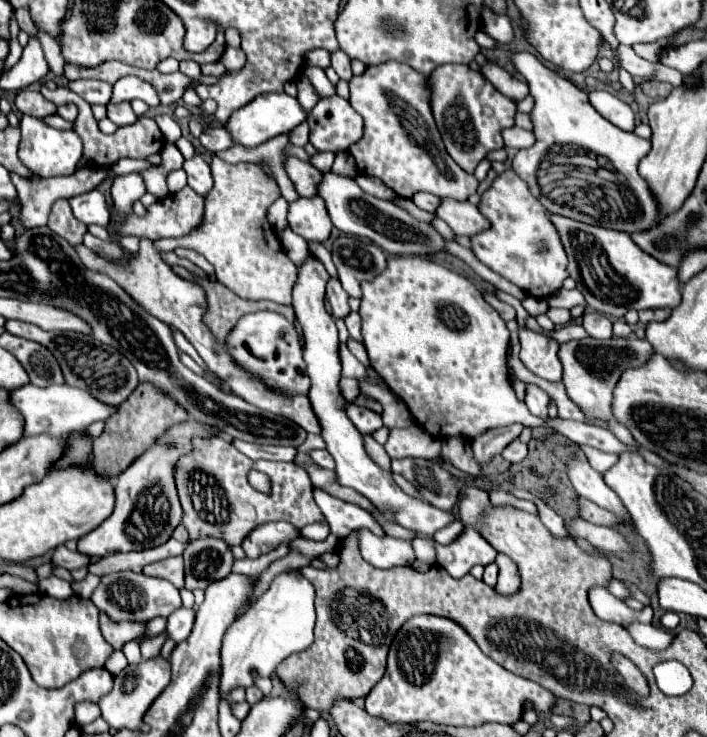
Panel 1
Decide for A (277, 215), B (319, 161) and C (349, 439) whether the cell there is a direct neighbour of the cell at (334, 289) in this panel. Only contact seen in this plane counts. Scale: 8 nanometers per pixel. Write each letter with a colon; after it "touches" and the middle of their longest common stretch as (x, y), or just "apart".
A: apart
B: apart
C: touches (326, 302)

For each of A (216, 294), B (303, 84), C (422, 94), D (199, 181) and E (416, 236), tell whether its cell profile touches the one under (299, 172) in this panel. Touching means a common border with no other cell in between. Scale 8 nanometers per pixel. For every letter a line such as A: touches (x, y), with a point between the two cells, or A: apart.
A: apart
B: apart
C: apart
D: apart
E: touches (318, 184)

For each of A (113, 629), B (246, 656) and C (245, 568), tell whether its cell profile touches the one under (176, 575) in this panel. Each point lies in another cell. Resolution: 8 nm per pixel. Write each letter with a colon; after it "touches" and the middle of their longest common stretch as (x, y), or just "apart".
A: apart
B: apart
C: apart

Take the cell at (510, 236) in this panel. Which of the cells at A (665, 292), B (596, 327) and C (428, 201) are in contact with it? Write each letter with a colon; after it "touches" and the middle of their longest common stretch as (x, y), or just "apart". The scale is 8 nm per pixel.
A: touches (560, 242)
B: apart
C: apart

